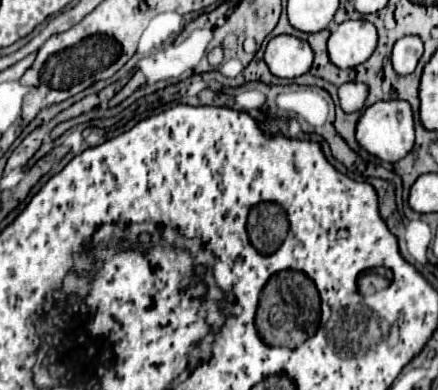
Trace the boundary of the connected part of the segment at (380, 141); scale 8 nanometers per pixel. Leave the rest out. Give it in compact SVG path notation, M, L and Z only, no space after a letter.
M387 100L365 108L357 124L357 142L369 154L385 162L399 162L401 158L405 158L415 144L415 122L413 122L411 104L407 100Z

